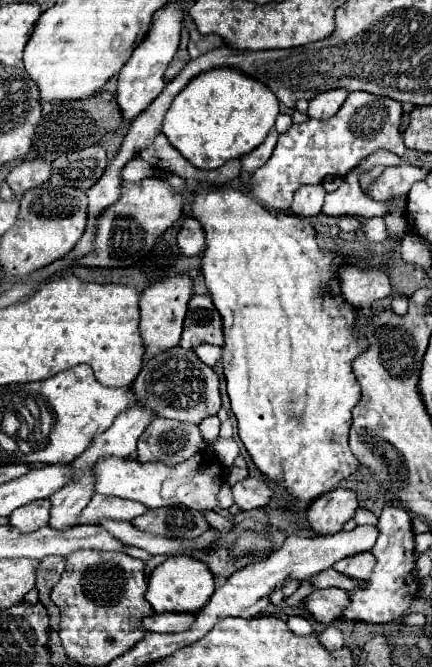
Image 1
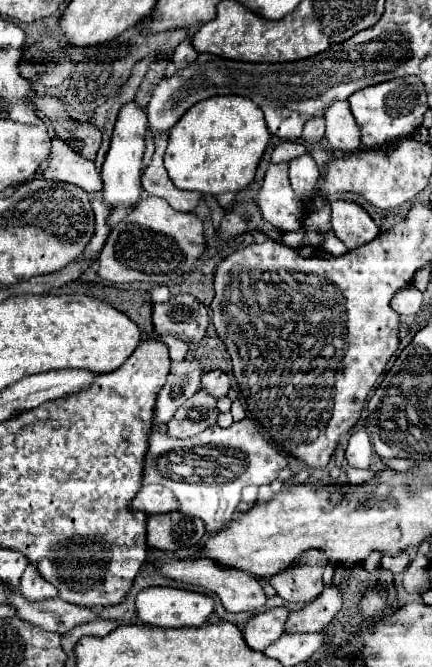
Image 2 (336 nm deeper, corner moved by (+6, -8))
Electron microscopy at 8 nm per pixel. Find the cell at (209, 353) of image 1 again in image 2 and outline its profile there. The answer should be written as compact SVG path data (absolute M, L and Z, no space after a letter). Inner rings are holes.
M161 337L161 341L167 345L167 349L169 349L169 357L173 359L173 361L181 361L181 359L187 359L187 355L189 355L189 347L187 347L187 343L181 343L177 337Z

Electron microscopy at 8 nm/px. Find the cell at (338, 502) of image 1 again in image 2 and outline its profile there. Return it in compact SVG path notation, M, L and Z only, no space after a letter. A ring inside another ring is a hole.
M307 551L305 559L297 561L289 571L275 575L269 583L275 587L277 595L291 603L311 603L323 591L323 569L325 555L321 551Z

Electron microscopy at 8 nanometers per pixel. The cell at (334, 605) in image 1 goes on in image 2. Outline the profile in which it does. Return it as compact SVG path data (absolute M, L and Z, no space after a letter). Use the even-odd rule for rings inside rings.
M277 607L251 617L249 623L241 629L247 647L253 651L263 651L263 647L277 641L285 631L287 615L289 613L285 607Z

